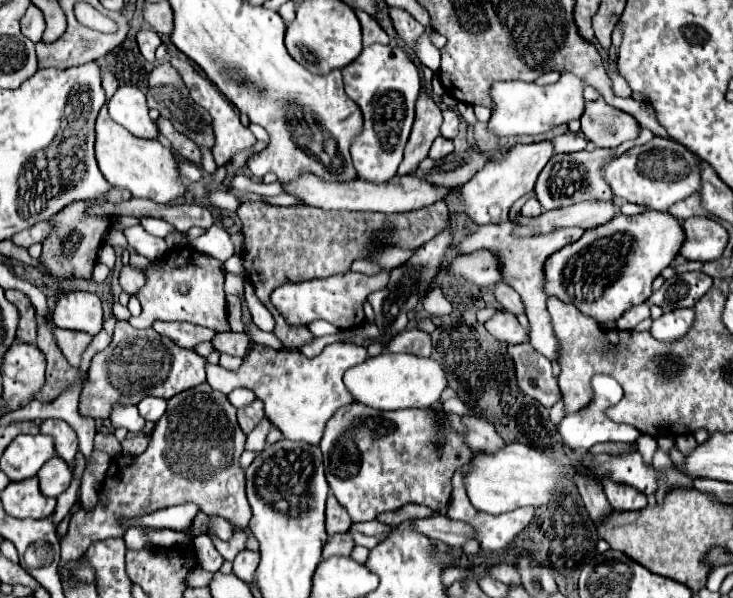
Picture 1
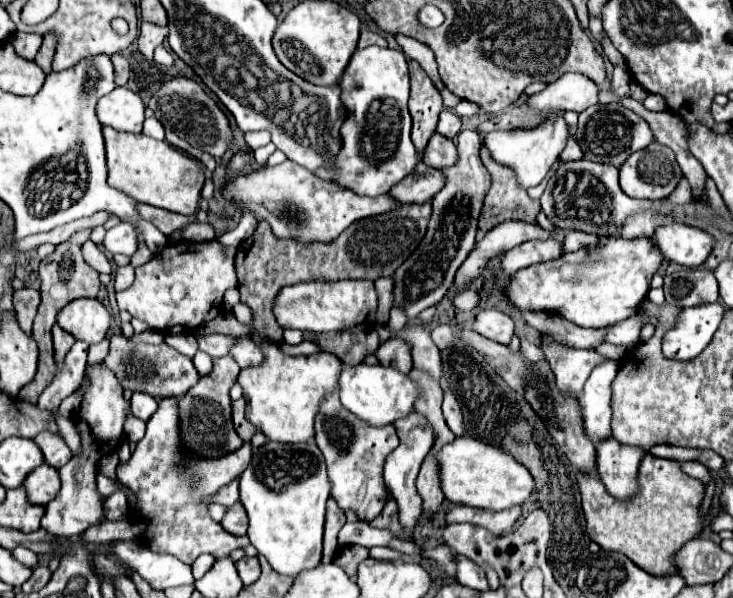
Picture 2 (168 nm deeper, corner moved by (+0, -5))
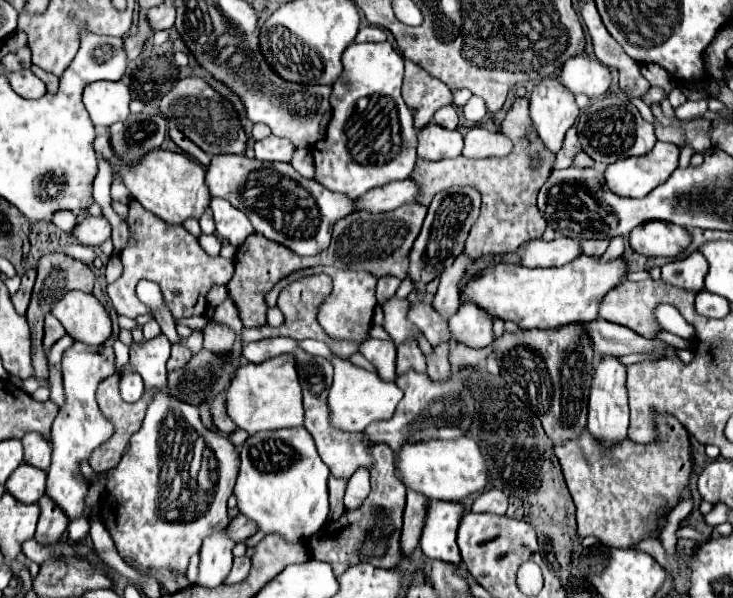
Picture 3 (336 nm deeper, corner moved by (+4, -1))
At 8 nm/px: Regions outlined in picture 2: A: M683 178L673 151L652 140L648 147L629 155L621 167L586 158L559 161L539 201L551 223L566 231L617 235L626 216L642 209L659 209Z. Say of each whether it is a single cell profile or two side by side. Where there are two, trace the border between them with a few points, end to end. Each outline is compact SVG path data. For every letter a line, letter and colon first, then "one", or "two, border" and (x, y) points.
A: two, border (619, 167), (618, 183), (625, 194), (634, 199), (662, 200)

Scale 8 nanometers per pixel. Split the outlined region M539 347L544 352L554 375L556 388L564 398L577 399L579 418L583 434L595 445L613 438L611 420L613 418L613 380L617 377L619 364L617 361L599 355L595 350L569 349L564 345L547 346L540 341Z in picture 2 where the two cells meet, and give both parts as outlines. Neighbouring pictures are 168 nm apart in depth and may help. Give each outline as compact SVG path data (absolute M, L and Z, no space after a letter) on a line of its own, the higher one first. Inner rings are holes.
M543 341L539 347L555 375L556 388L564 398L579 398L590 372L604 360L595 350L569 349L560 344L547 346Z
M605 358L594 366L577 398L579 418L583 434L595 445L613 438L613 380L617 377L619 364Z

